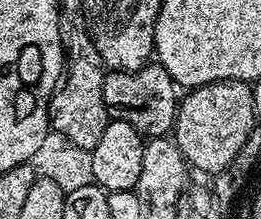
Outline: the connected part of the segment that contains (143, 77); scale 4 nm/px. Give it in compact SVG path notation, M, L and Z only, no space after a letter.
M146 62L142 68L130 72L110 71L103 82L103 102L112 119L135 126L142 137L169 136L177 118L179 88L163 65Z

